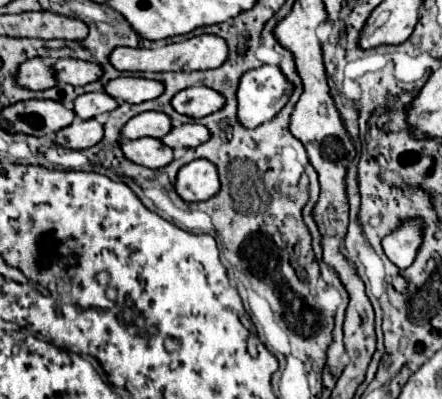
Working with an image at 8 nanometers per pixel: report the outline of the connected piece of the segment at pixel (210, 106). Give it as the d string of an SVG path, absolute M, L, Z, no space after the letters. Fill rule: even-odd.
M191 86L177 92L171 98L171 106L179 114L189 118L203 118L207 114L213 114L221 110L223 104L225 104L225 98L207 86Z

